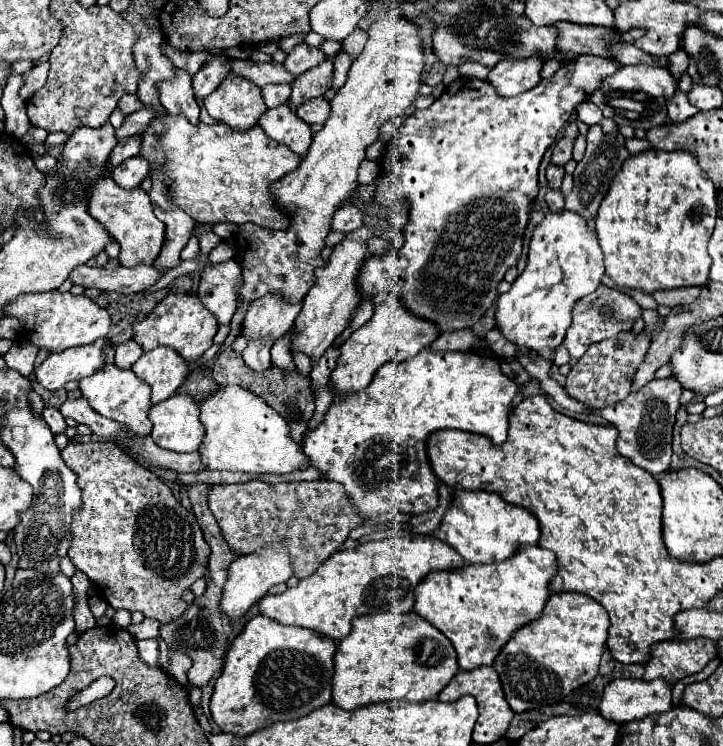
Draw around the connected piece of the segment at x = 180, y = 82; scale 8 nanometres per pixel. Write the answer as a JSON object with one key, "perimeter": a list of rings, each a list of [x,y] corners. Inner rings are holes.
{"perimeter":[[[174,68],[174,78],[158,82],[160,104],[168,114],[184,114],[192,124],[198,124],[200,106],[192,90],[192,76],[186,70]]]}

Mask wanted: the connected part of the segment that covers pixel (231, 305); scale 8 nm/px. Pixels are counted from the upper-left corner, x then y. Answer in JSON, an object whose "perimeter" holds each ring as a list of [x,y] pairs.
{"perimeter":[[[236,260],[208,264],[202,272],[198,298],[216,316],[218,324],[230,324],[236,312],[236,288],[240,284],[240,266]]]}

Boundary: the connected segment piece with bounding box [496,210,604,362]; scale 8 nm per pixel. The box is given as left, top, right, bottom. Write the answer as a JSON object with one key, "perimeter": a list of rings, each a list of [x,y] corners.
{"perimeter":[[[568,210],[560,214],[550,212],[532,234],[524,272],[496,302],[496,328],[516,346],[516,356],[534,352],[554,362],[554,350],[570,328],[574,304],[598,288],[602,274],[602,250],[596,234],[588,230],[588,222]]]}

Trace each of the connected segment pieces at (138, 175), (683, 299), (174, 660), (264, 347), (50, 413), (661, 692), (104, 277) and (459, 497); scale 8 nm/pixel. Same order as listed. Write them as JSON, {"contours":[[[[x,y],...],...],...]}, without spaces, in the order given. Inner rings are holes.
{"contours":[[[[138,156],[132,158],[132,160],[122,162],[112,172],[114,182],[118,182],[118,186],[120,188],[126,188],[126,190],[132,190],[132,188],[140,186],[146,176],[148,176],[148,160],[138,158]]],[[[688,286],[688,288],[674,288],[674,290],[658,290],[652,294],[652,298],[660,304],[660,306],[680,306],[680,304],[690,304],[698,298],[700,288],[696,286]]],[[[170,652],[170,668],[168,668],[168,674],[174,676],[180,684],[186,684],[188,678],[186,678],[186,672],[190,670],[190,664],[192,660],[188,660],[184,654],[180,652]]],[[[256,340],[254,342],[248,342],[248,348],[244,350],[244,354],[242,354],[242,358],[246,360],[246,364],[250,366],[250,370],[254,370],[254,372],[264,372],[266,368],[270,368],[272,364],[270,364],[270,342],[266,340],[260,340],[258,344],[256,344]]],[[[46,406],[44,412],[42,412],[42,418],[44,418],[44,422],[48,424],[48,428],[52,430],[52,434],[62,434],[62,432],[68,428],[66,422],[64,422],[64,416],[60,414],[58,408]]],[[[612,680],[604,688],[598,712],[606,720],[626,724],[672,708],[672,686],[664,680]]],[[[138,264],[136,268],[118,266],[114,270],[78,266],[70,272],[72,284],[80,284],[84,288],[98,288],[104,292],[120,292],[120,294],[144,292],[160,276],[162,274],[156,266],[146,266],[146,264]]],[[[454,490],[450,506],[448,506],[446,514],[442,516],[440,526],[432,534],[438,540],[450,544],[466,562],[472,562],[472,564],[492,564],[492,562],[502,562],[502,560],[514,556],[522,546],[536,546],[538,538],[540,538],[540,526],[538,526],[538,520],[530,512],[526,512],[520,506],[504,502],[494,492],[484,492],[484,490]]]]}

